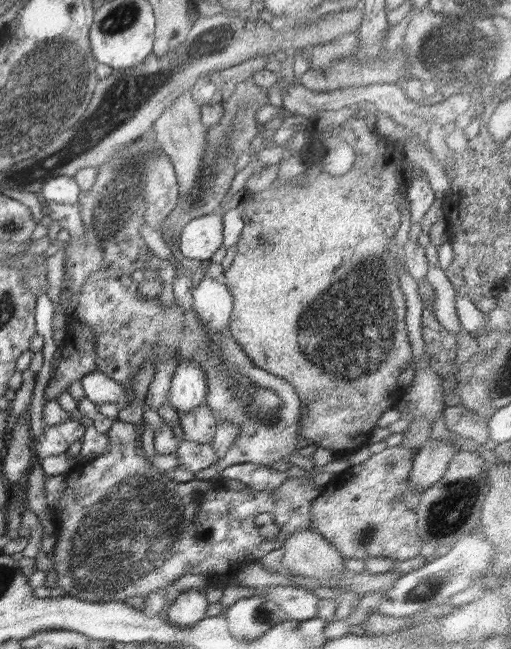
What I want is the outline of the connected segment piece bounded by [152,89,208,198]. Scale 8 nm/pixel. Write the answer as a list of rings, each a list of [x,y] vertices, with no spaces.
[[[194,89],[178,95],[166,108],[166,111],[154,121],[152,128],[154,128],[157,146],[170,157],[174,166],[179,183],[178,198],[187,196],[193,190],[193,183],[201,170],[204,149],[208,146],[208,142],[206,142],[208,128],[201,120],[200,102],[195,98]]]

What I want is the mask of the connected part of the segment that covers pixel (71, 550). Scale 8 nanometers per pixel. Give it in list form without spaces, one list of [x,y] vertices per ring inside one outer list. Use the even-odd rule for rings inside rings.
[[[119,419],[113,420],[111,426],[108,428],[106,432],[108,435],[108,439],[110,439],[110,446],[108,446],[109,450],[104,454],[100,455],[92,462],[92,466],[82,466],[82,470],[80,470],[80,476],[78,476],[78,480],[76,480],[76,484],[74,484],[74,480],[69,480],[68,484],[70,484],[70,488],[66,490],[66,500],[60,500],[57,504],[62,504],[62,510],[58,510],[57,508],[52,508],[52,512],[56,515],[58,519],[58,538],[53,547],[53,561],[54,561],[54,569],[56,569],[57,580],[56,584],[62,586],[65,590],[65,594],[68,596],[72,596],[74,598],[82,599],[83,601],[88,602],[99,602],[106,603],[107,601],[132,601],[132,599],[136,596],[148,596],[148,593],[152,593],[155,590],[166,588],[166,585],[172,584],[176,579],[179,579],[184,574],[210,574],[210,572],[228,572],[234,571],[238,572],[247,562],[257,562],[263,556],[266,556],[272,550],[276,550],[276,548],[281,548],[282,543],[286,540],[286,537],[294,531],[302,530],[303,528],[308,528],[311,525],[311,514],[310,508],[312,507],[312,502],[318,498],[320,492],[324,490],[324,487],[319,487],[318,485],[314,485],[314,480],[312,476],[302,477],[302,478],[288,478],[282,485],[275,488],[274,491],[268,490],[266,488],[261,490],[253,490],[250,486],[247,486],[245,490],[230,490],[220,488],[220,486],[216,486],[216,484],[211,484],[211,482],[207,480],[199,480],[193,479],[187,482],[177,482],[174,479],[169,479],[165,473],[162,473],[156,468],[156,466],[152,465],[151,462],[145,457],[145,452],[142,449],[142,433],[138,430],[138,426],[134,425],[130,422],[120,421]],[[80,490],[112,490],[110,494],[106,494],[100,502],[96,502],[96,504],[92,504],[92,506],[88,506],[88,508],[84,508],[84,506],[80,506],[78,502],[76,502],[76,494],[80,494]],[[270,513],[274,515],[275,523],[280,528],[280,533],[274,538],[264,538],[262,534],[260,534],[259,526],[256,525],[254,518],[258,514],[266,514]]]

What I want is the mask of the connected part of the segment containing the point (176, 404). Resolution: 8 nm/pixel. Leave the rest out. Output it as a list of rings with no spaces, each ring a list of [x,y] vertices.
[[[182,360],[175,368],[170,387],[170,404],[178,412],[192,412],[206,404],[208,388],[202,368],[192,360]]]

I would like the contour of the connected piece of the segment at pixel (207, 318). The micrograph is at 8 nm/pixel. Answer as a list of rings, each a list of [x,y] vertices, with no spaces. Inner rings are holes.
[[[204,275],[198,285],[192,287],[192,308],[199,320],[210,331],[231,334],[227,328],[232,310],[232,293],[222,277],[216,279]]]

